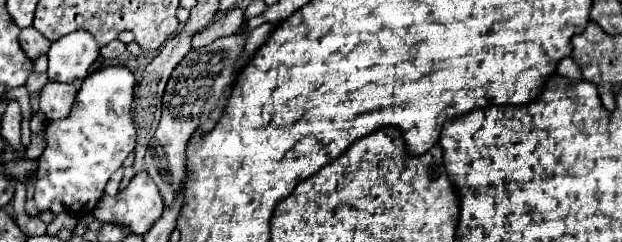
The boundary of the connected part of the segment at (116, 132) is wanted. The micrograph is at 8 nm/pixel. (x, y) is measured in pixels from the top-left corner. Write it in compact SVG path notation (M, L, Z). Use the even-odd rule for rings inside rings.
M102 66L80 86L72 114L46 126L48 146L40 156L34 202L38 210L48 210L50 202L62 202L74 214L92 212L104 194L108 178L122 166L136 146L130 104L136 78L126 66Z

